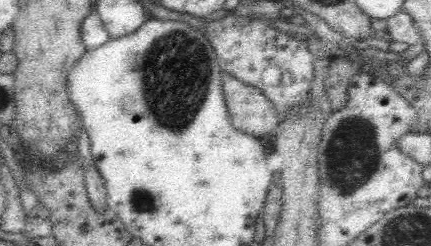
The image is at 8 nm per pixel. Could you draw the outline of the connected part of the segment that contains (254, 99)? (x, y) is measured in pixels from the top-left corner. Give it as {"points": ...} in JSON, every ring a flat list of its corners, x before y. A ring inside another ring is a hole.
{"points":[[223,73,222,80,231,124,238,131,260,138,274,130,281,117,260,88,243,84,229,73]]}

